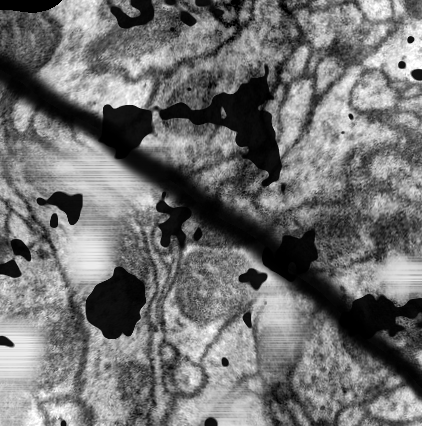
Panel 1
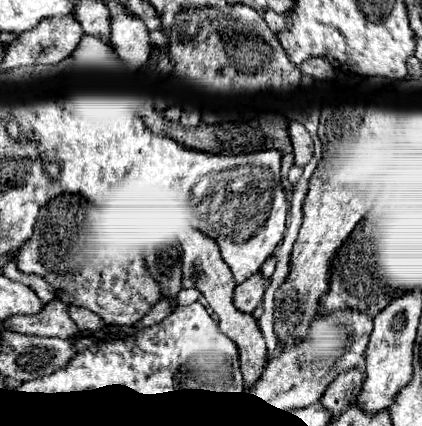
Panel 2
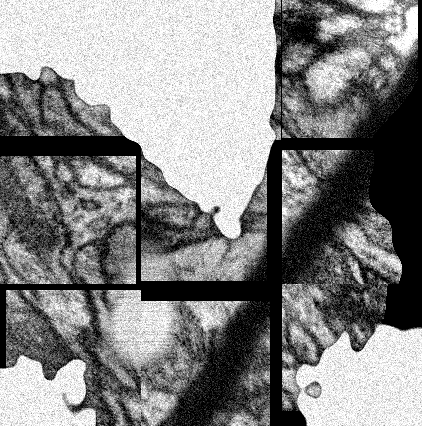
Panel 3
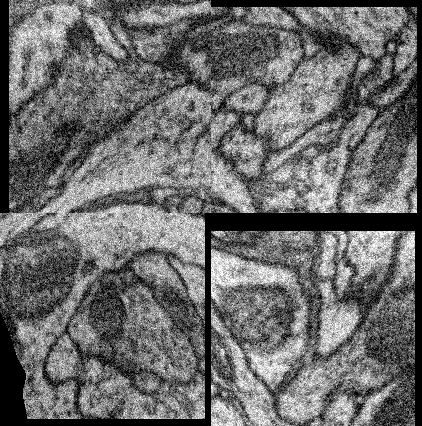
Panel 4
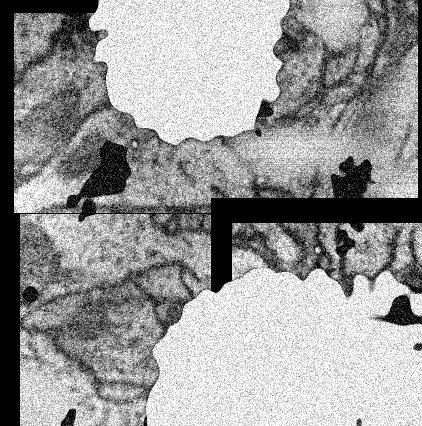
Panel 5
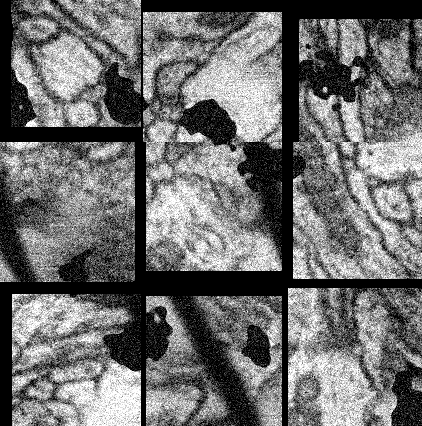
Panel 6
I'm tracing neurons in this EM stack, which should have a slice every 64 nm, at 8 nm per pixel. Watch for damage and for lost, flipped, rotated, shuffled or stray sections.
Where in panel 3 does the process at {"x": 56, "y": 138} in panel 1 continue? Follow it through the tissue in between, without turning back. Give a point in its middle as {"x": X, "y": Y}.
{"x": 26, "y": 89}

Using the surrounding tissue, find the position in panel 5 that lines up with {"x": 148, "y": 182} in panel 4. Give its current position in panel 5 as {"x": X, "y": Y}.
{"x": 133, "y": 201}

